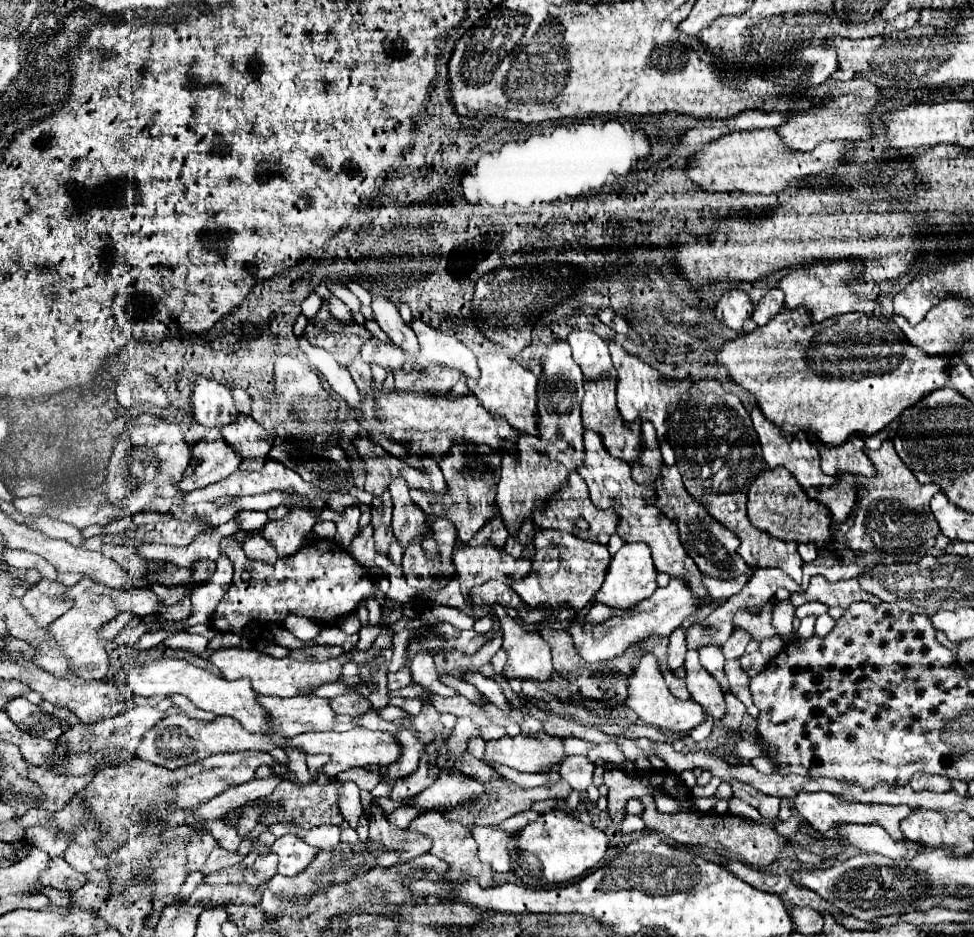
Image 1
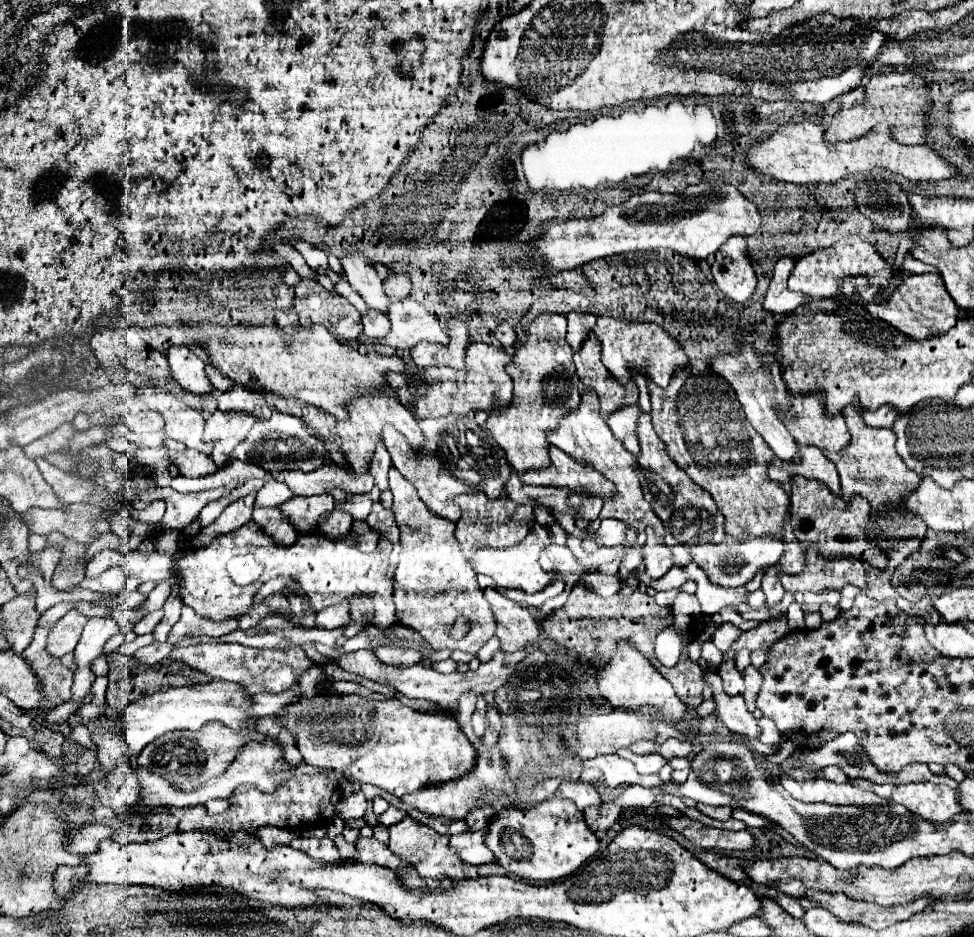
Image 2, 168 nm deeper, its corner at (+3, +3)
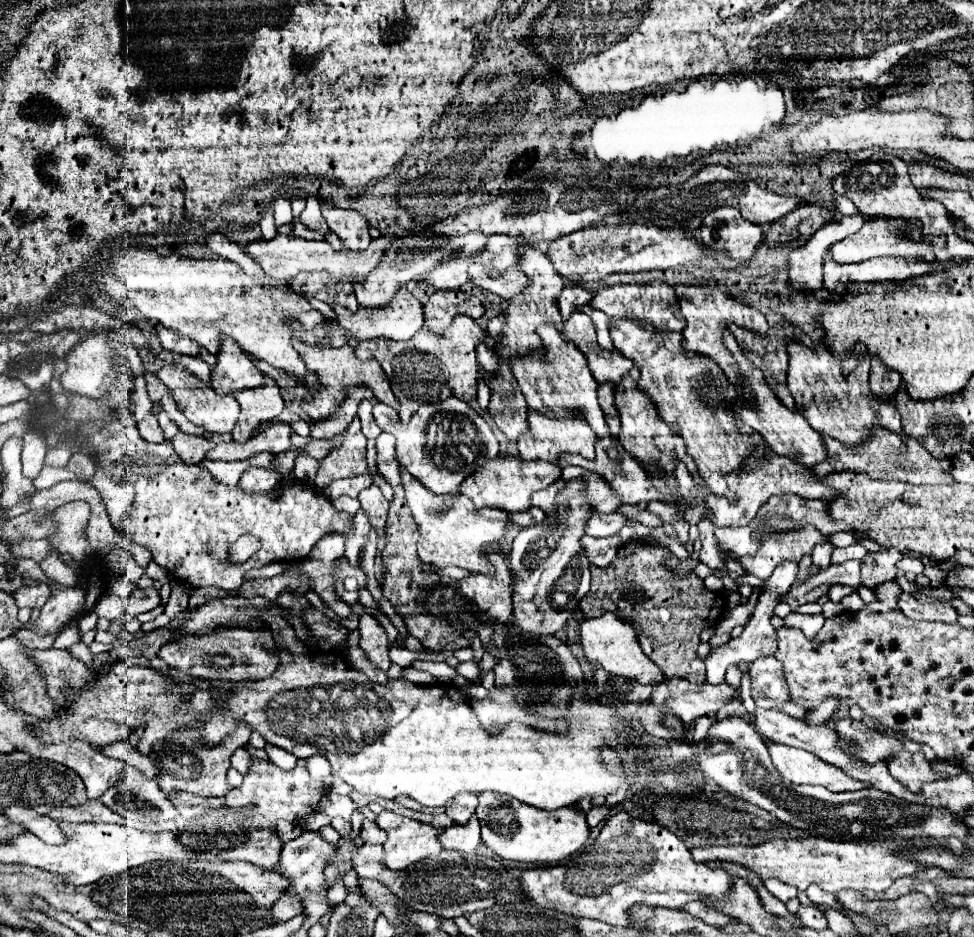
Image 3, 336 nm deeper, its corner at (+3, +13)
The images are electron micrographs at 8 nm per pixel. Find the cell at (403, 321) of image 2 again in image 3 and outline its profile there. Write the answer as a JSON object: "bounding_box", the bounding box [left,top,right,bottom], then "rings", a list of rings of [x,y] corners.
{"bounding_box":[326,292,424,340],"rings":[[[400,292],[400,296],[392,302],[388,302],[386,306],[376,306],[376,308],[364,308],[364,306],[358,306],[356,312],[350,312],[346,306],[342,304],[330,304],[332,312],[334,312],[334,318],[336,320],[330,320],[326,318],[326,322],[336,322],[338,326],[346,328],[356,340],[372,340],[376,336],[386,336],[386,338],[394,338],[394,340],[408,340],[412,338],[424,324],[424,310],[422,310],[422,304],[412,296],[412,294],[404,294]]]}

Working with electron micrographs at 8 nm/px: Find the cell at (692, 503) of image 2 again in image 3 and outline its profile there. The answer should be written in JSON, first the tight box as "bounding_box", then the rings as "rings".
{"bounding_box":[614,390,698,474],"rings":[[[630,390],[630,392],[618,392],[614,396],[614,406],[620,414],[620,442],[624,442],[624,448],[632,454],[632,456],[638,456],[642,458],[644,462],[648,462],[648,468],[650,472],[656,472],[660,474],[660,470],[670,470],[670,464],[672,464],[672,458],[682,458],[684,464],[698,472],[694,460],[690,456],[686,456],[686,446],[684,446],[684,440],[682,436],[678,436],[658,414],[656,410],[656,404],[652,398],[648,398],[644,392],[640,390]]]}

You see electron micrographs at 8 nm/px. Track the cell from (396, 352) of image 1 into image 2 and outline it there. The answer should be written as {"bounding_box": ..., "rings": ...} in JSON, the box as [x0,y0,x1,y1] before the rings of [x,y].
{"bounding_box":[362,310,390,336],"rings":[[[368,310],[368,314],[362,316],[364,324],[364,336],[388,336],[390,332],[390,320],[386,314],[380,314],[378,310]]]}

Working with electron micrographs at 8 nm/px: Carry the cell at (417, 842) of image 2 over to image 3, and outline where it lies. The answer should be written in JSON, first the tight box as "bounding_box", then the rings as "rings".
{"bounding_box":[376,812,442,870],"rings":[[[380,812],[376,816],[376,824],[388,834],[382,864],[390,870],[402,870],[422,858],[442,852],[442,844],[438,840],[440,830],[434,826],[396,816],[392,812]]]}

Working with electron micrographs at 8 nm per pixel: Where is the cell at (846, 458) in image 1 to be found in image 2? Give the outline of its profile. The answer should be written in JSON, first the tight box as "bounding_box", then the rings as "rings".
{"bounding_box":[790,396,850,454],"rings":[[[814,396],[806,398],[804,404],[808,412],[808,422],[802,420],[798,424],[790,424],[790,432],[802,446],[816,446],[824,454],[842,452],[850,442],[850,432],[842,416],[826,418],[824,406]]]}

